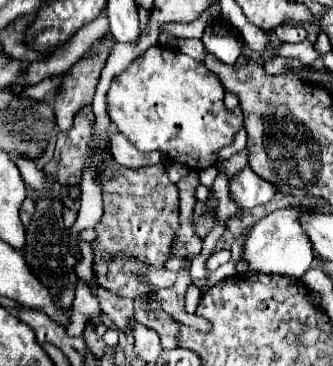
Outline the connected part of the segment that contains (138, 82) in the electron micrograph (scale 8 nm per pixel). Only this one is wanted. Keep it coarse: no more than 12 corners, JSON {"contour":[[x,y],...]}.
{"contour":[[156,45],[114,77],[110,121],[194,171],[244,125],[202,63]]}

